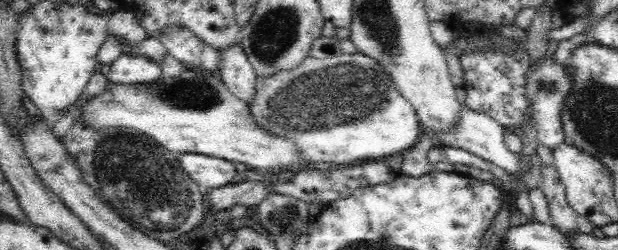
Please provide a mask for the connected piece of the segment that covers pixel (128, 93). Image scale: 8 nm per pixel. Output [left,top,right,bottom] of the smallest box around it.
[72,66,304,169]

